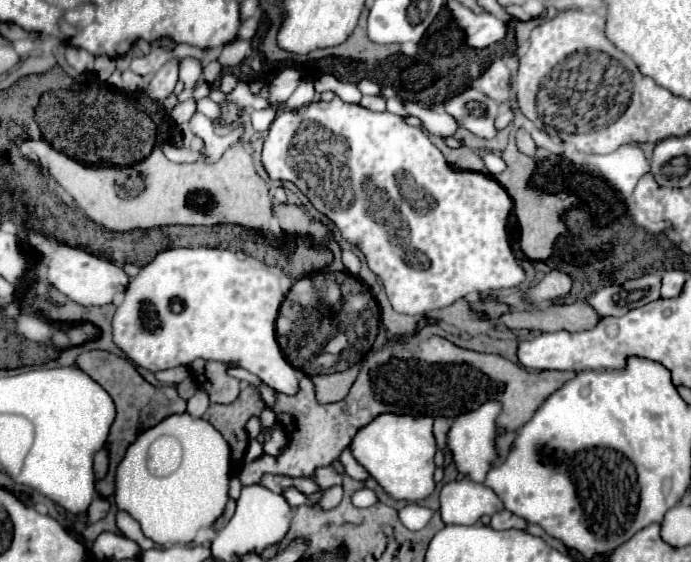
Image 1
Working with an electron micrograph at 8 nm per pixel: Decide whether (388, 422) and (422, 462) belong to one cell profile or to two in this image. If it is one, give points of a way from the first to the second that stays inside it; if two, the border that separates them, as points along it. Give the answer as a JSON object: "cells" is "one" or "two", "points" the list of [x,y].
{"cells":"one","points":[[395,450]]}

